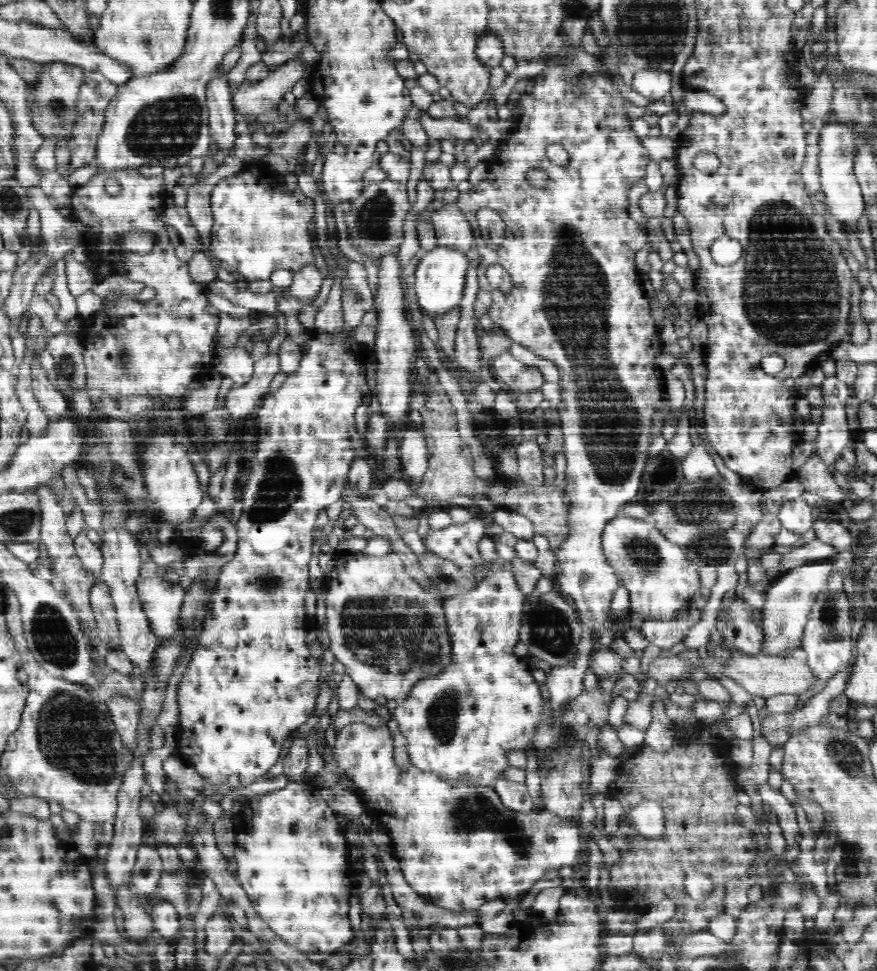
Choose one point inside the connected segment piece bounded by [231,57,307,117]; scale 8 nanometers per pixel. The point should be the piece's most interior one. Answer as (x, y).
(251, 98)

